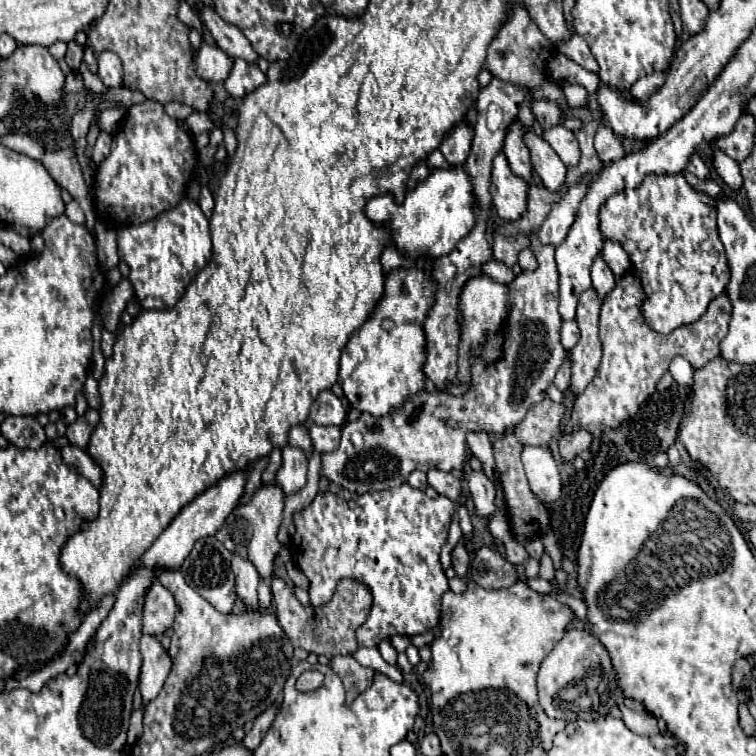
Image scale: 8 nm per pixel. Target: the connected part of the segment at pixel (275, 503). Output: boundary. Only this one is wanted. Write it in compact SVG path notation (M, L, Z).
M275 480L267 482L267 484L261 484L253 496L249 498L249 502L237 506L229 518L225 520L225 524L221 526L221 530L217 530L215 538L225 544L227 550L231 552L239 552L241 556L249 558L259 576L271 576L273 574L273 562L282 545L277 542L277 530L281 526L281 518L283 518L283 490L279 490L279 486L275 486Z

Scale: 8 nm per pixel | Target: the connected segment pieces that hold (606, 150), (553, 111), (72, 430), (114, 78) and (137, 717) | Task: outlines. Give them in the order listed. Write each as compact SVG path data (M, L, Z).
M599 126L595 134L595 150L603 164L611 164L627 154L621 138L609 126Z
M533 100L531 110L533 110L535 118L539 120L541 128L551 128L551 126L561 122L561 108L557 106L557 102L551 102L551 100Z
M79 416L73 424L69 424L67 426L67 438L69 438L69 442L71 444L75 444L75 446L79 446L79 448L87 448L87 442L89 442L89 438L91 438L91 432L93 432L93 424L85 418L85 416Z
M101 52L97 62L99 62L99 78L103 80L105 86L115 88L123 84L123 68L115 52Z
M141 708L135 710L130 718L129 730L127 730L127 744L133 746L143 732L143 710Z

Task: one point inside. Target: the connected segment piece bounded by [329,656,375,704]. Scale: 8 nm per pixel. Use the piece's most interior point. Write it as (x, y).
(356, 678)

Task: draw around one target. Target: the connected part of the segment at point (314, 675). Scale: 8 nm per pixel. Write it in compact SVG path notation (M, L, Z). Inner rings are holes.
M311 670L311 672L303 672L297 680L297 690L315 690L319 688L323 682L323 674L317 672L317 670Z

